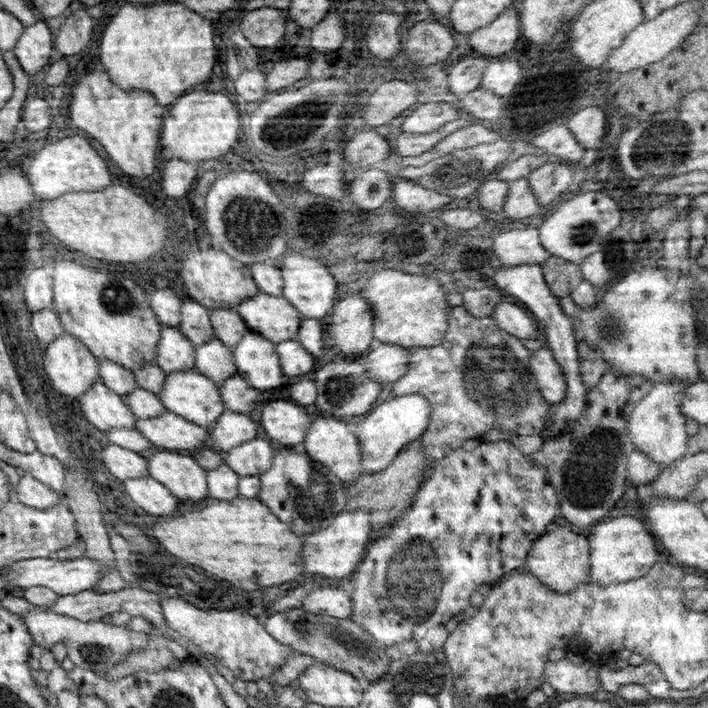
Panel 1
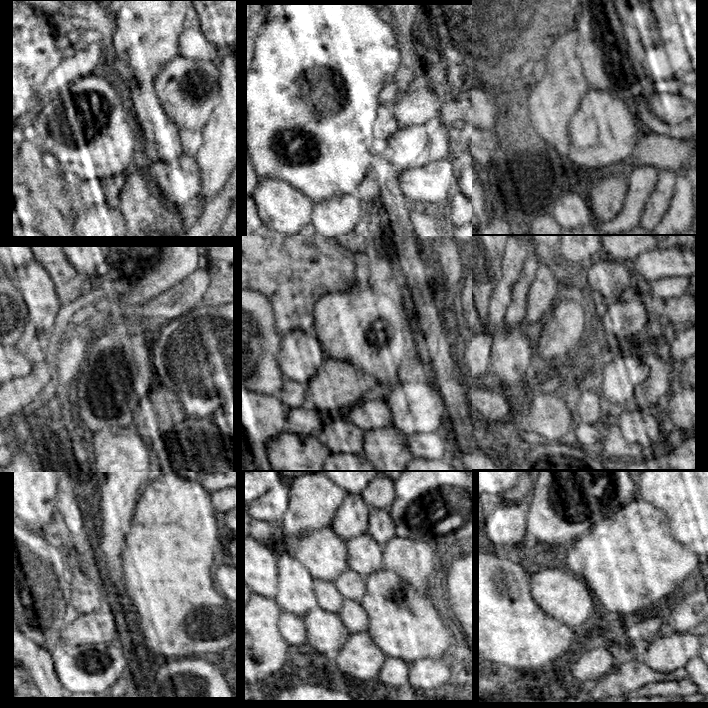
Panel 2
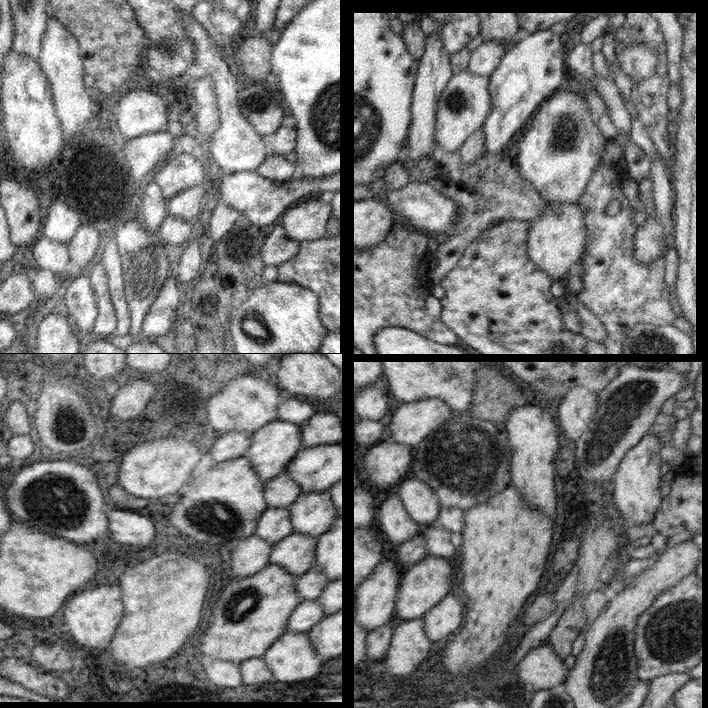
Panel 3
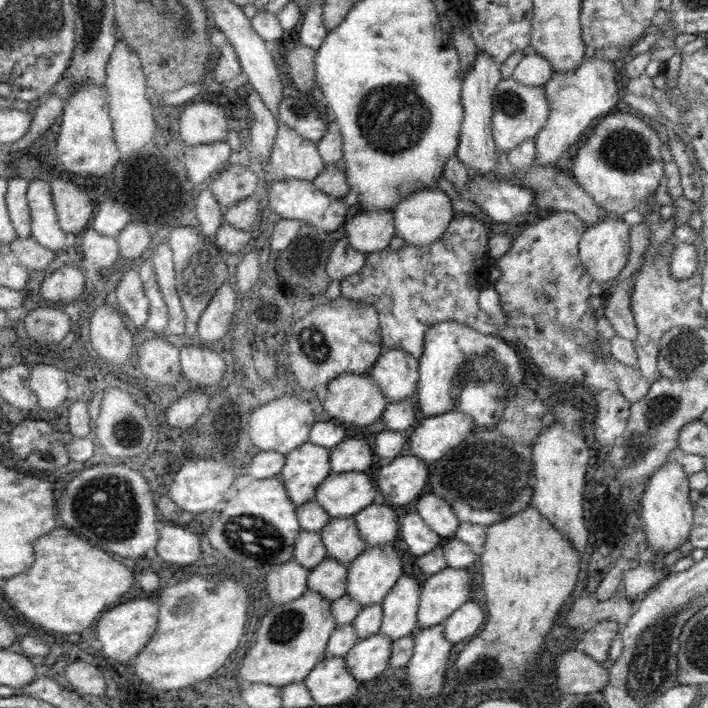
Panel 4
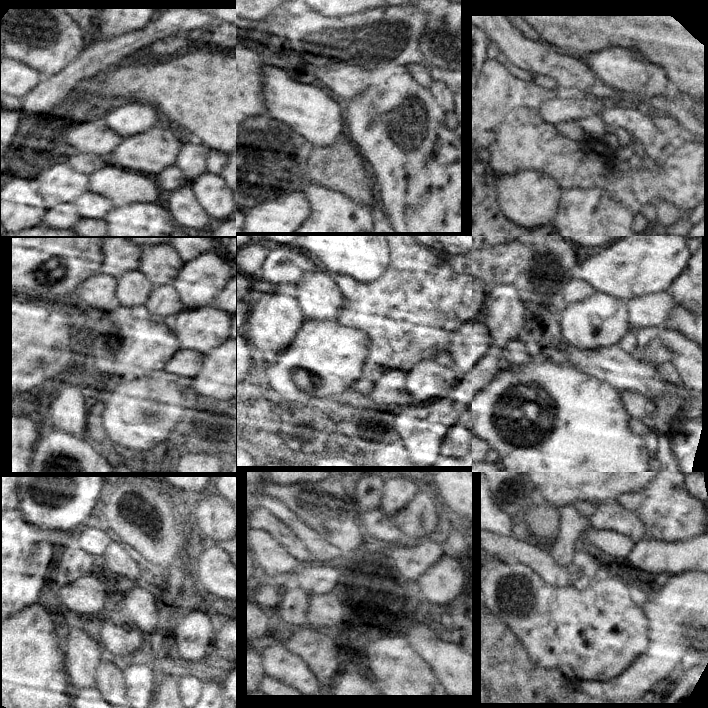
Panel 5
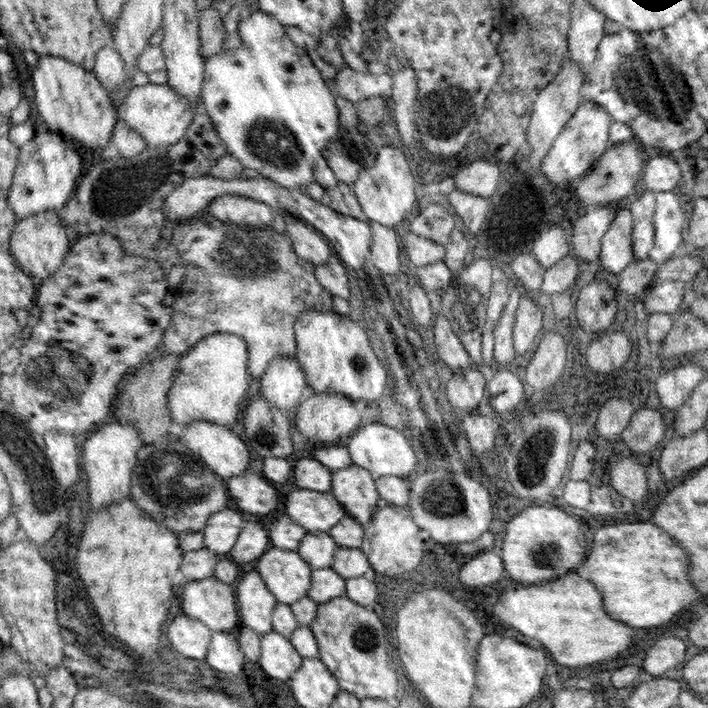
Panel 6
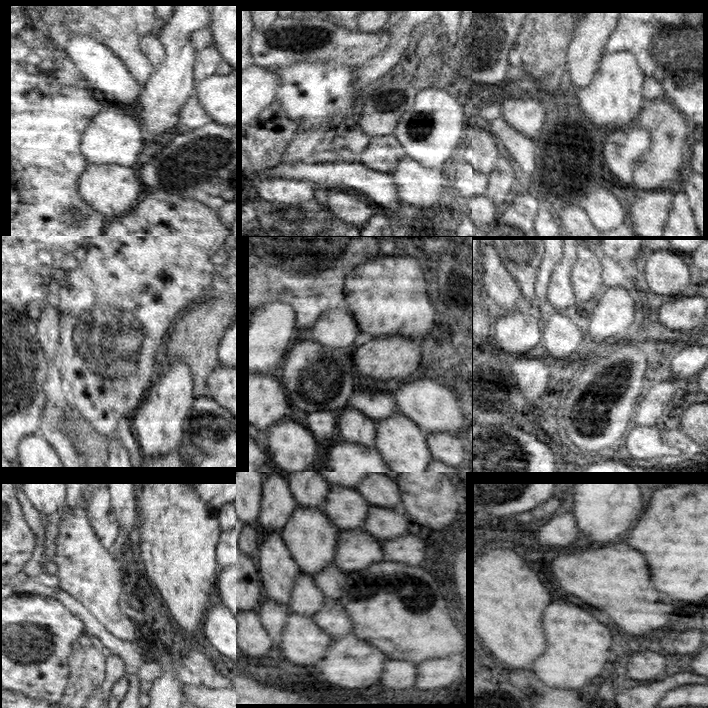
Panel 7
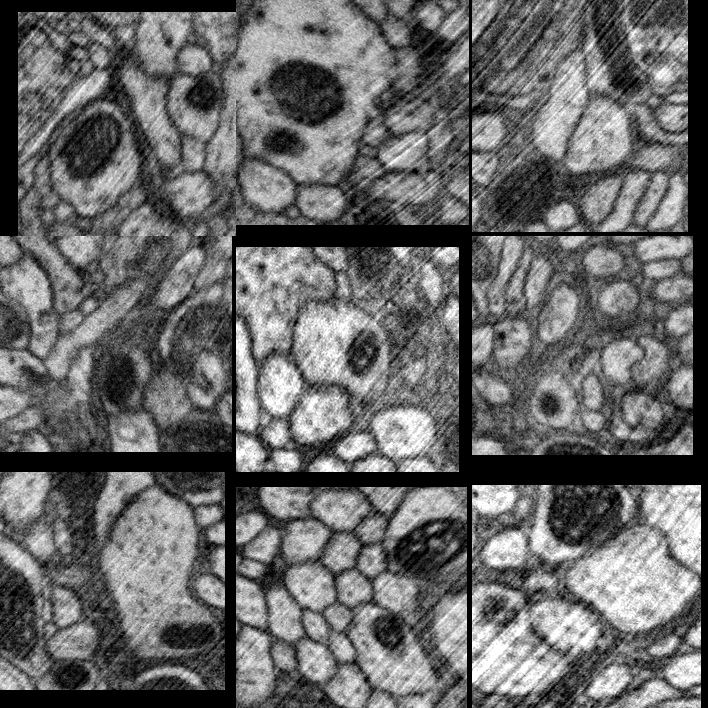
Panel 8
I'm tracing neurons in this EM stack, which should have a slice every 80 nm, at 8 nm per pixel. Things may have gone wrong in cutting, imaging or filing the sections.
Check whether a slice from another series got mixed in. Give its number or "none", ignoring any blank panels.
none

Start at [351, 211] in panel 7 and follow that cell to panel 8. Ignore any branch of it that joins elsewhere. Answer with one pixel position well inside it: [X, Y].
[321, 203]

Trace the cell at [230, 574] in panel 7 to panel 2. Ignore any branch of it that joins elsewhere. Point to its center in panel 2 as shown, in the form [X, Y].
[252, 561]

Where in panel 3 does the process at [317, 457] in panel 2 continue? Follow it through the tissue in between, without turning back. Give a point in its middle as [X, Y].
[386, 463]

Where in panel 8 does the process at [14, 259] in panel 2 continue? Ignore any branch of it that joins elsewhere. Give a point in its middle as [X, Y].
[2, 249]

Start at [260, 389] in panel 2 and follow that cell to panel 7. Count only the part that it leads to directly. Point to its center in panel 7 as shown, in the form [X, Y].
[262, 346]

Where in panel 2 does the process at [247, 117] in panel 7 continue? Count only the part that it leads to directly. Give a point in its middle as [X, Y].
[187, 90]

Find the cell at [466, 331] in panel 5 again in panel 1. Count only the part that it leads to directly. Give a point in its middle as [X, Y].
[548, 373]

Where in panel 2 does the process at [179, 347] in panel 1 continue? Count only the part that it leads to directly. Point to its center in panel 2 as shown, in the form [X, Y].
[366, 556]

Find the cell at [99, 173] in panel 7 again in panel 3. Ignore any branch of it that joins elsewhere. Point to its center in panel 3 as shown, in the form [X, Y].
[555, 240]

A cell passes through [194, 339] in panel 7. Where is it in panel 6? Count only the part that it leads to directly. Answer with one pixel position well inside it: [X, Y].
[143, 405]

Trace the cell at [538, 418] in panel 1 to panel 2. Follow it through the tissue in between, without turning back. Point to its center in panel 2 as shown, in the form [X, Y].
[293, 269]

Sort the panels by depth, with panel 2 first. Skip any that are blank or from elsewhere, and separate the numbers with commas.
2, 8, 4, 3, 5, 6, 1, 7

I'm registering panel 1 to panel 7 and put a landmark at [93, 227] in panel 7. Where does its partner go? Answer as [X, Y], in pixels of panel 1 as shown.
[524, 577]

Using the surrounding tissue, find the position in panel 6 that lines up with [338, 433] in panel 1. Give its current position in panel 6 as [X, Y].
[224, 436]

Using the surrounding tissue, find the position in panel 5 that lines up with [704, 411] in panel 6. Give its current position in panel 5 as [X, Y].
[112, 704]

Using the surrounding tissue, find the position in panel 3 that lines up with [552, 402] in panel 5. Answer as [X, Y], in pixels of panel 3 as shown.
[372, 110]

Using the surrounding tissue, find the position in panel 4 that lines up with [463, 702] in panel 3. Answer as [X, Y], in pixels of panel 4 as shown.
[483, 703]

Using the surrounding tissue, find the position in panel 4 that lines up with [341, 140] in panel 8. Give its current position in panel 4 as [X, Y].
[356, 162]

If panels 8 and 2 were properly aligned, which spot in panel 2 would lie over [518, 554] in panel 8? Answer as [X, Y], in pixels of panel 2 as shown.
[520, 527]

